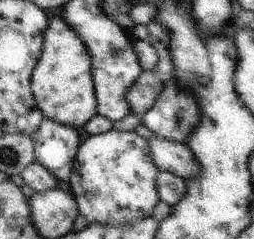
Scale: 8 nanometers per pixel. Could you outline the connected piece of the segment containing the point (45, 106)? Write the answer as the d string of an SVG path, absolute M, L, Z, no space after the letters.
M62 18L49 21L39 62L32 72L31 90L45 120L78 130L98 115L89 53Z

